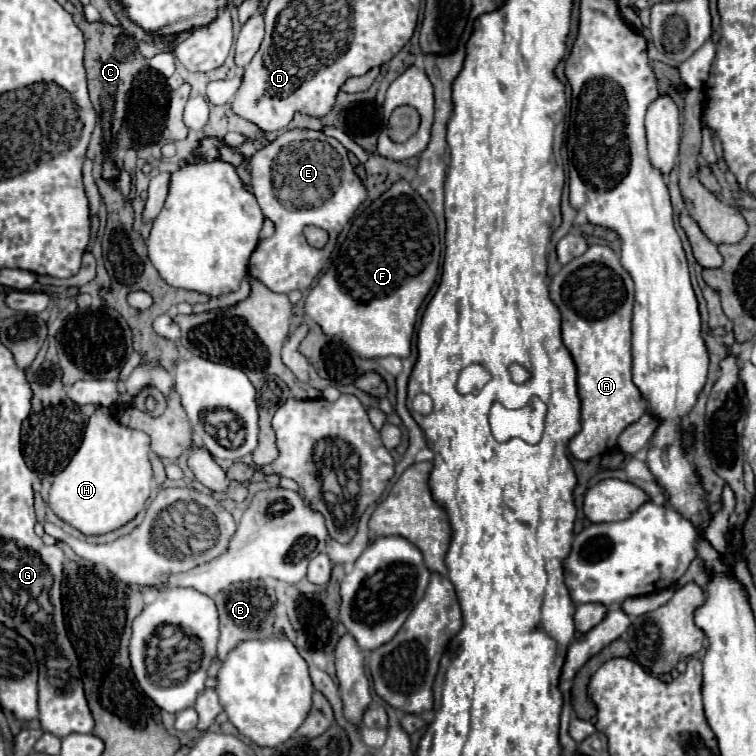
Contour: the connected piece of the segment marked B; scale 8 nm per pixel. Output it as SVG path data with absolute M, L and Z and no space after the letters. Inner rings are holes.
M250 580L250 582L236 582L228 586L226 590L218 592L214 596L216 608L220 612L220 642L218 642L218 662L220 668L226 656L242 642L246 640L268 640L274 634L274 612L272 606L276 602L274 588L268 586L262 580ZM268 598L268 608L262 604L262 600Z

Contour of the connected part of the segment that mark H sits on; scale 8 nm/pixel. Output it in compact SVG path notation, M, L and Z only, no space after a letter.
M98 408L88 420L84 440L70 464L54 478L50 508L82 534L106 534L130 522L152 490L150 438L114 420L108 408Z

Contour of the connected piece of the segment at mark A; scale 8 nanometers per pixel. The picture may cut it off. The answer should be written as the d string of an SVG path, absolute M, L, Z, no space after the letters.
M602 244L590 246L584 256L568 262L550 282L550 298L562 312L562 340L578 368L578 394L582 400L582 430L570 440L570 452L576 460L590 460L616 446L620 432L636 422L646 410L646 398L632 382L632 350L630 322L634 304L634 282L622 268L620 256Z

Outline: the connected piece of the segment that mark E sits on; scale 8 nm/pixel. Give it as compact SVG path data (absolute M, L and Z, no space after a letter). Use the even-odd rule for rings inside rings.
M294 128L282 132L274 142L258 150L252 156L248 170L252 174L256 200L264 216L272 220L276 228L274 236L260 240L252 252L248 266L250 276L280 294L310 288L318 272L324 268L336 244L336 236L366 198L366 188L354 174L346 148L322 132L314 134ZM304 226L326 230L330 236L328 244L324 248L312 248L304 238Z

